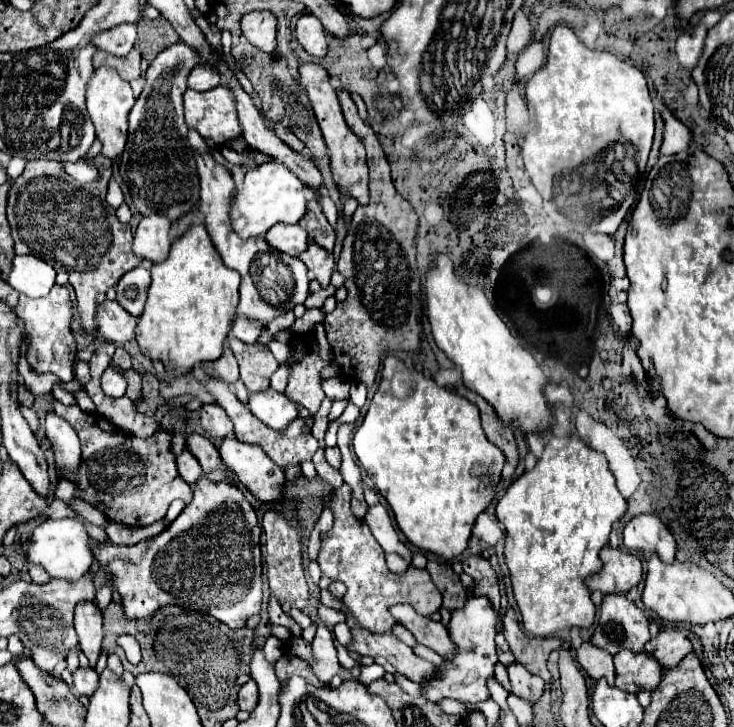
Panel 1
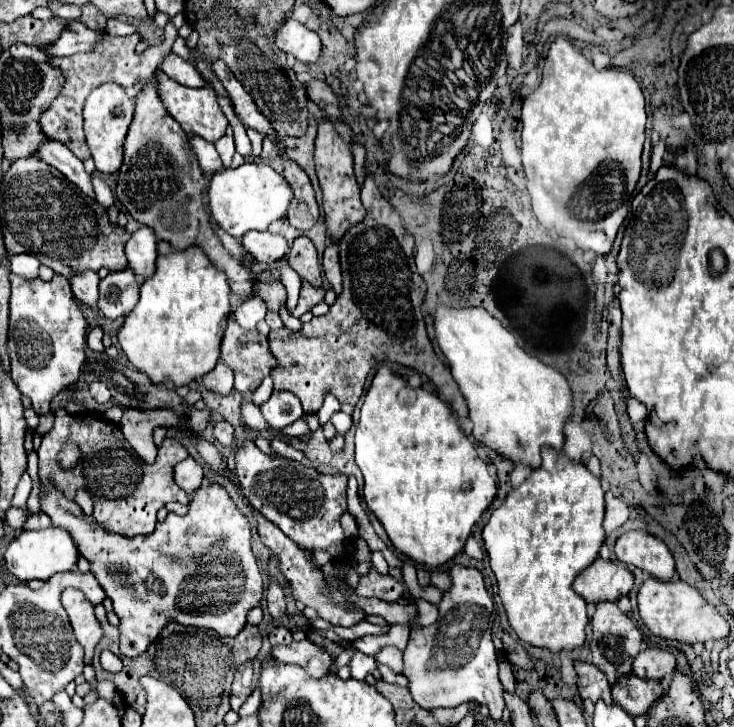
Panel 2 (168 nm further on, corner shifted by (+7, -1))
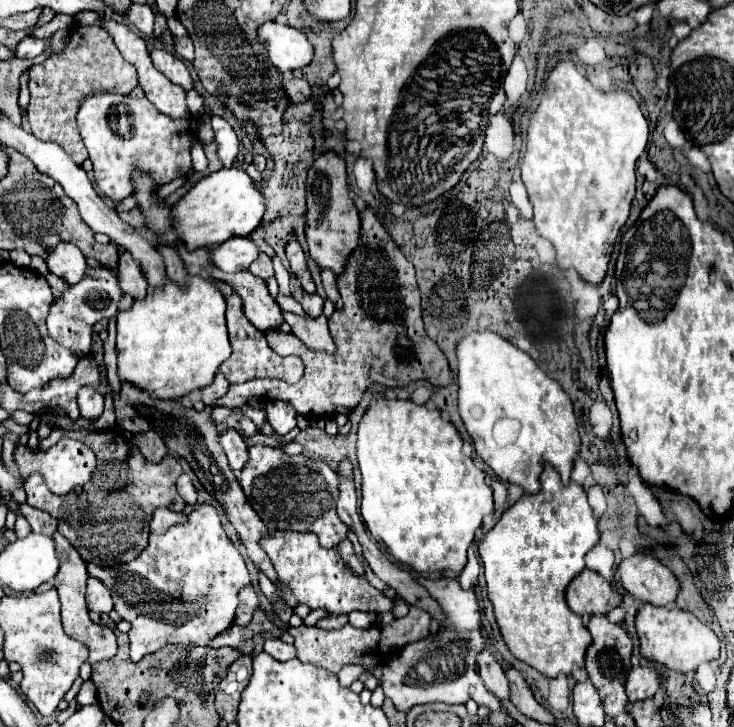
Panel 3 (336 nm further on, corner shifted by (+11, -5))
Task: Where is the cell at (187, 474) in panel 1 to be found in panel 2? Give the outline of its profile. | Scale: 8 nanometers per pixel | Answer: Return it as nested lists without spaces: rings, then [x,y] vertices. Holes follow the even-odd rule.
[[[188,456],[186,460],[182,460],[174,468],[174,480],[176,480],[176,484],[184,492],[188,492],[188,494],[192,494],[202,484],[202,478],[204,478],[202,476],[202,468],[200,468],[200,464],[192,456]]]

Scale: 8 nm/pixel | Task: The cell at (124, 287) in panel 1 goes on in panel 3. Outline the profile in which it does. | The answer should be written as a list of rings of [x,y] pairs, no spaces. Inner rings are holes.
[[[90,268],[84,274],[84,280],[80,284],[68,286],[58,298],[54,298],[52,308],[46,318],[46,328],[48,334],[60,342],[64,348],[72,350],[74,356],[88,356],[88,330],[102,320],[102,318],[112,318],[118,314],[118,302],[122,298],[122,290],[118,286],[118,278],[114,272],[108,268]]]

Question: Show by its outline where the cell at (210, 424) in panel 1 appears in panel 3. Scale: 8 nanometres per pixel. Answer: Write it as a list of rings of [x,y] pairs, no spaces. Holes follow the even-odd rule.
[[[228,428],[224,434],[220,434],[220,444],[228,456],[230,468],[240,474],[240,470],[244,468],[244,464],[248,462],[248,446],[242,438],[242,434],[234,428]]]

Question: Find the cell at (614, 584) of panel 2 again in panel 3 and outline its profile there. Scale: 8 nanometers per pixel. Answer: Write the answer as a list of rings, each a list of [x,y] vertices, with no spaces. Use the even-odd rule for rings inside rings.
[[[584,568],[568,584],[566,604],[578,616],[604,616],[620,604],[620,594],[606,578]]]

